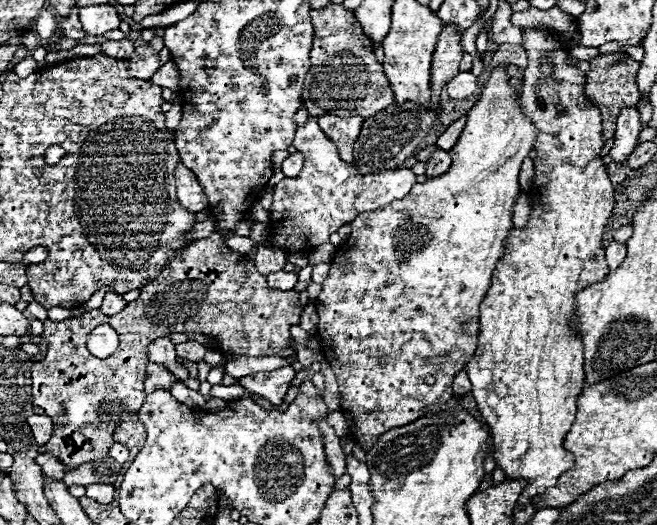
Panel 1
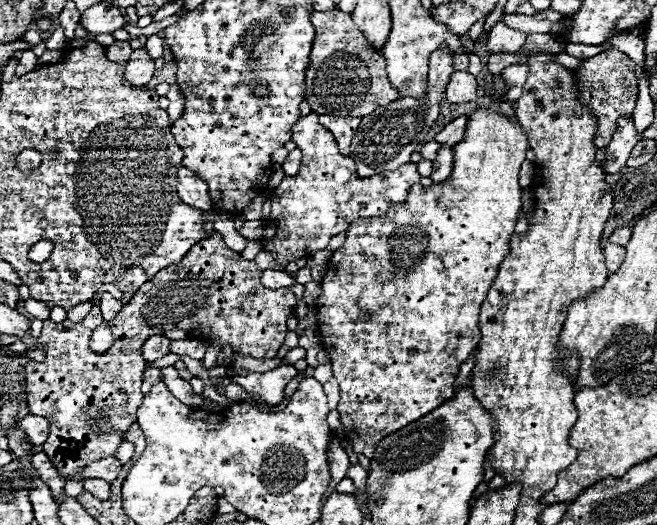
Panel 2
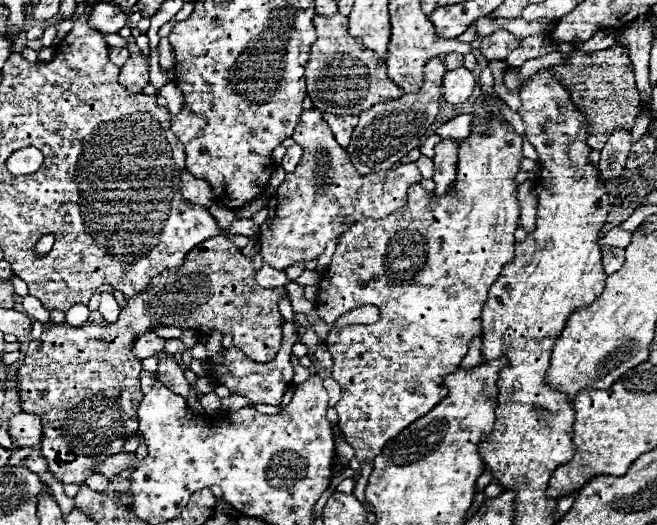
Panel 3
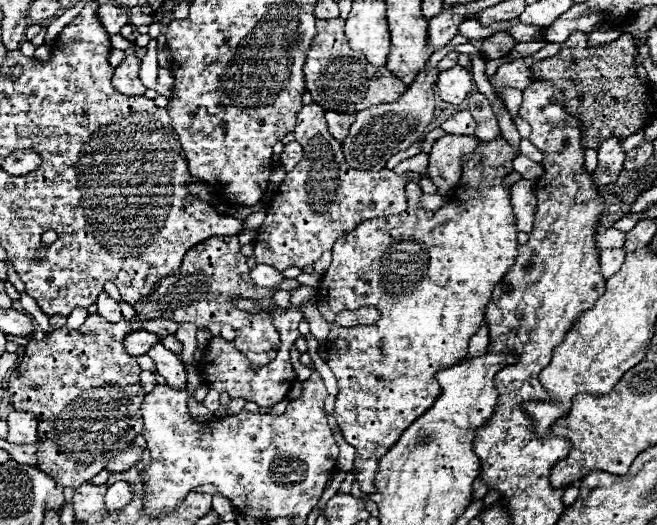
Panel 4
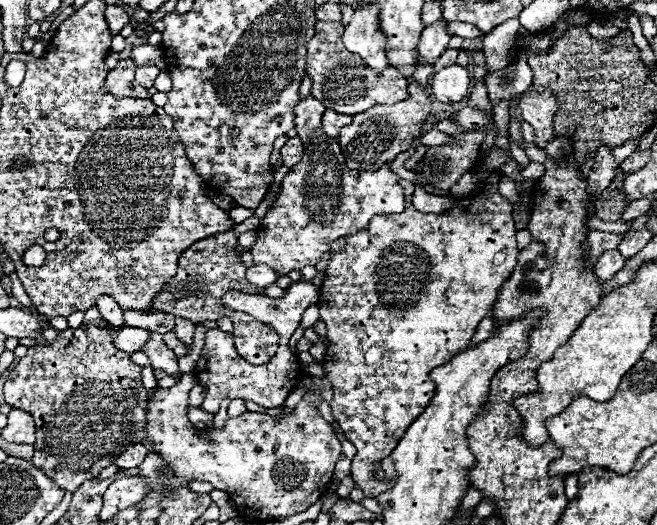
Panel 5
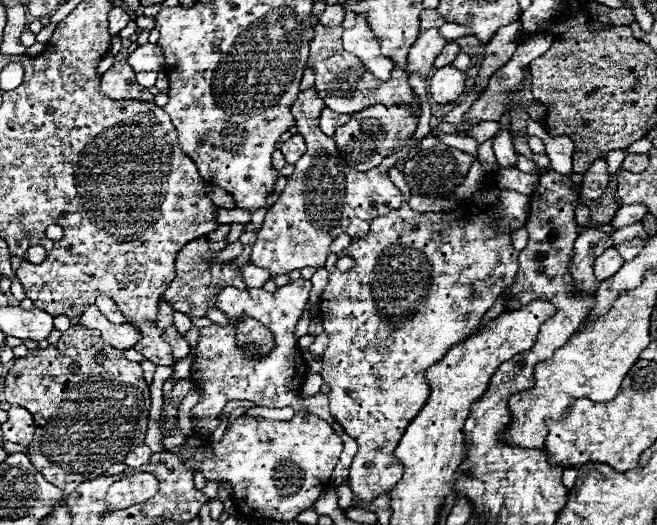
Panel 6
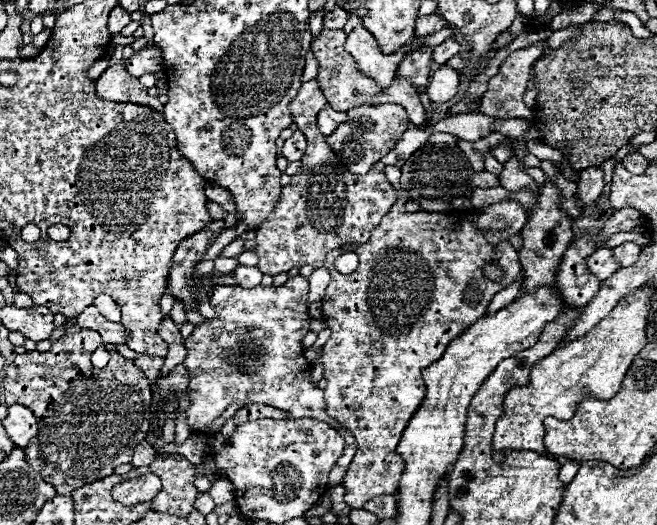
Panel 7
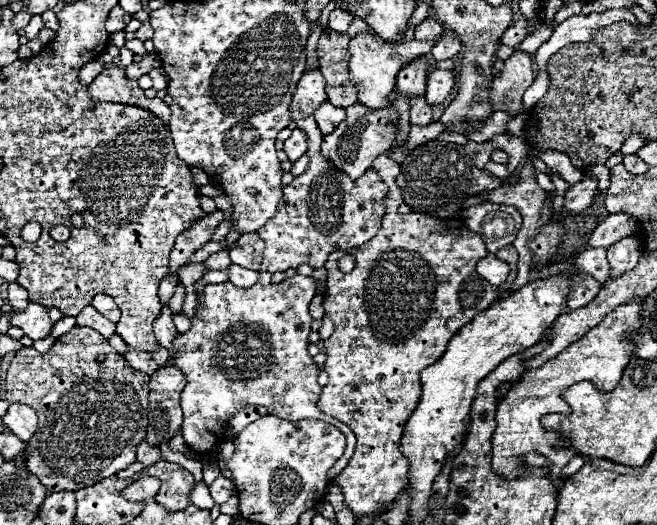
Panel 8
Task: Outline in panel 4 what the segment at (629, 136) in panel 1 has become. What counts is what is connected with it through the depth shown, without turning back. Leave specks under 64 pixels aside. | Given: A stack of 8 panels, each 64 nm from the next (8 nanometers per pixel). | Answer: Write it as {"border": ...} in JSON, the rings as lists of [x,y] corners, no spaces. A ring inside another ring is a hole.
{"border":[[[618,136],[608,138],[598,148],[598,168],[594,170],[594,184],[598,188],[614,182],[624,168],[624,150],[622,140]]]}

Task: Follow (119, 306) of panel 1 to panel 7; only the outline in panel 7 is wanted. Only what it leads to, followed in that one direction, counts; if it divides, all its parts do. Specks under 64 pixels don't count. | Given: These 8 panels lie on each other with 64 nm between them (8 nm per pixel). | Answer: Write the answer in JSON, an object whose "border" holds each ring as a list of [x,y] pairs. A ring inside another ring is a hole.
{"border":[[[100,294],[100,296],[94,300],[94,306],[100,310],[100,314],[102,314],[106,320],[110,320],[110,322],[120,322],[120,320],[122,320],[122,318],[120,318],[120,308],[118,308],[118,304],[116,304],[110,296]]]}

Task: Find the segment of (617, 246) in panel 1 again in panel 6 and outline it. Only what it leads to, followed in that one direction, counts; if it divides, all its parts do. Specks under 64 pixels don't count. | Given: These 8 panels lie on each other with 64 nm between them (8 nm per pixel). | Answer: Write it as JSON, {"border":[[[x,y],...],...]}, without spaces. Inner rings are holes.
{"border":[[[608,248],[604,254],[600,254],[594,262],[594,274],[596,278],[602,282],[602,280],[608,280],[610,276],[614,276],[620,268],[622,268],[624,260],[622,256],[618,256],[618,252],[614,248]]]}

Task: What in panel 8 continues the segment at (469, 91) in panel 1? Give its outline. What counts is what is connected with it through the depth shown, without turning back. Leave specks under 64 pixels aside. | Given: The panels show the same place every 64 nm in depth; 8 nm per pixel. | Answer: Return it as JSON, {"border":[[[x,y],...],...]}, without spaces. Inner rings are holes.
{"border":[[[432,70],[428,74],[428,86],[426,86],[426,100],[428,104],[442,104],[452,88],[454,88],[454,72],[452,70]]]}

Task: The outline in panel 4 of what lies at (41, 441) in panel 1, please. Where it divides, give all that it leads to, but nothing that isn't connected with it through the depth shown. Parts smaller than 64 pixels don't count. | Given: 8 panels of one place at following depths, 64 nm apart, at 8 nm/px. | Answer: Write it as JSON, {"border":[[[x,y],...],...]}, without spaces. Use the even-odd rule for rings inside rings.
{"border":[[[32,412],[8,414],[8,438],[10,444],[36,444],[38,442],[38,418]]]}

